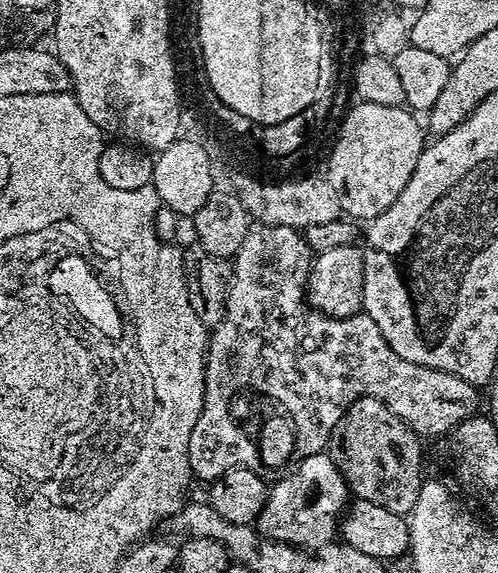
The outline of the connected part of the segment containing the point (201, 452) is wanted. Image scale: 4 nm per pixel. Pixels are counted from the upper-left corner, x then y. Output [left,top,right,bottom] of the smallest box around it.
[188,223,479,483]

